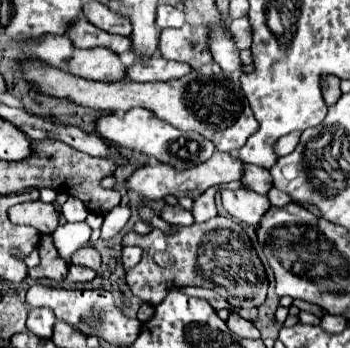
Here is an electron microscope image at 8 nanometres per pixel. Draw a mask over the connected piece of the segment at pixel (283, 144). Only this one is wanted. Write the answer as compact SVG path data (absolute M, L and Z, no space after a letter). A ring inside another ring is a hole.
M295 131L295 133L289 133L289 135L285 135L285 137L281 137L281 139L277 141L277 145L275 145L275 153L277 153L279 157L289 155L289 153L295 149L297 139L299 139L299 133L297 133L297 131Z

